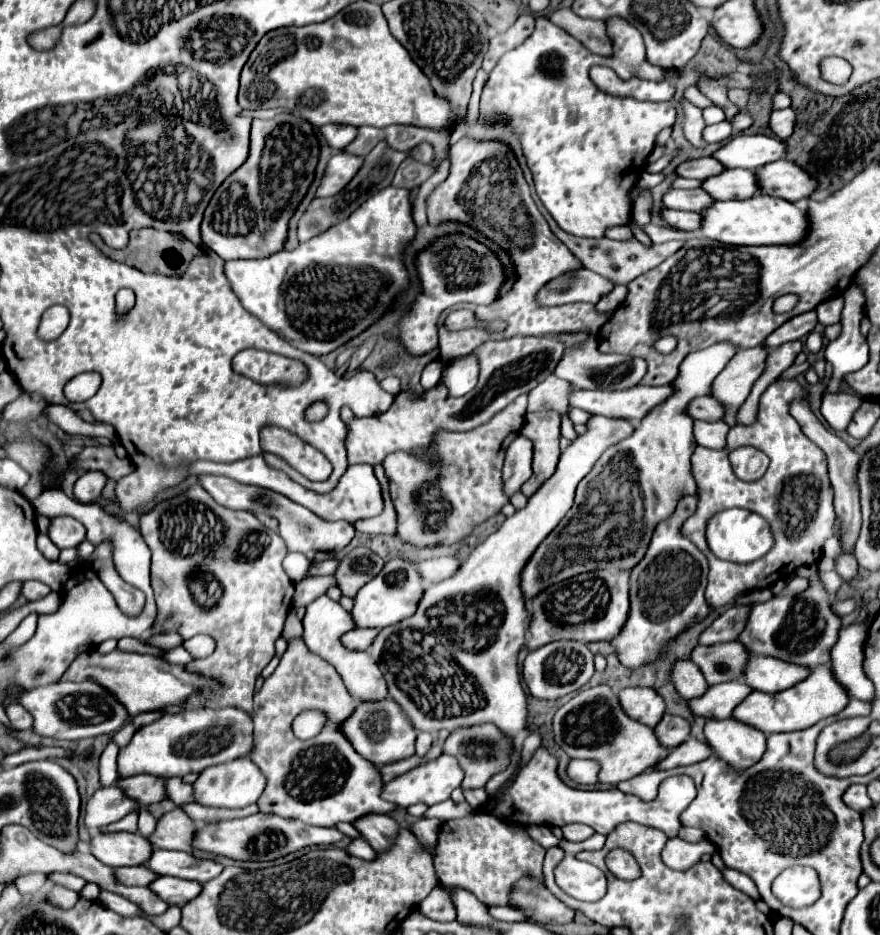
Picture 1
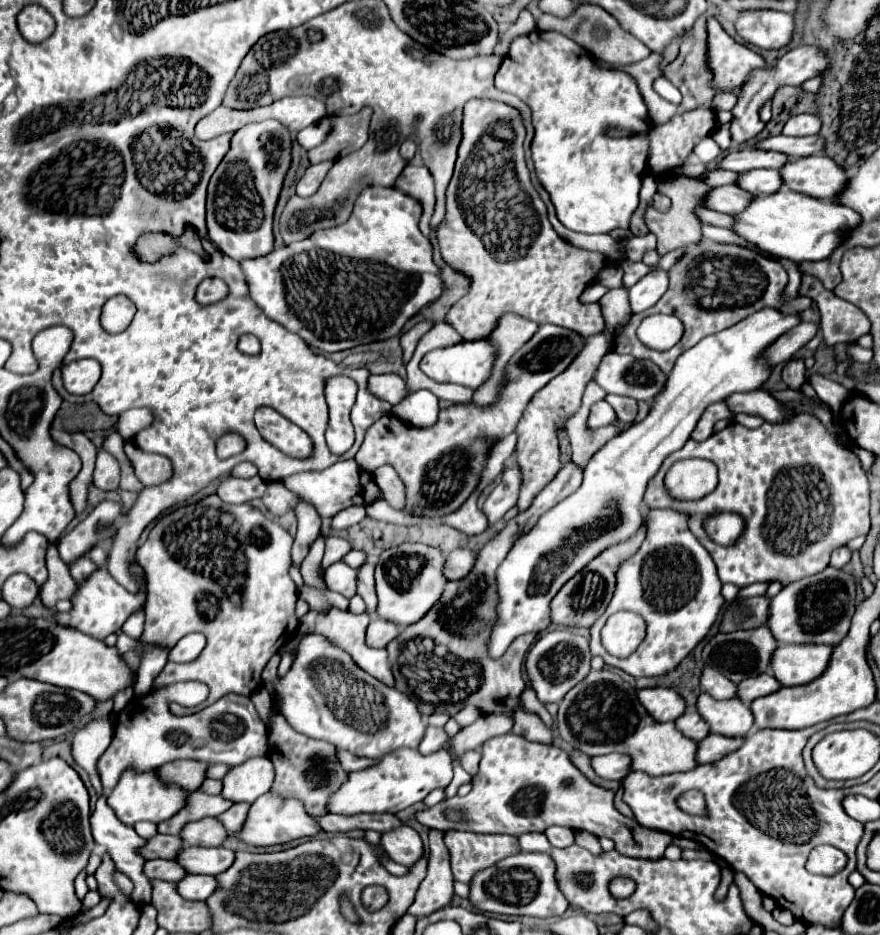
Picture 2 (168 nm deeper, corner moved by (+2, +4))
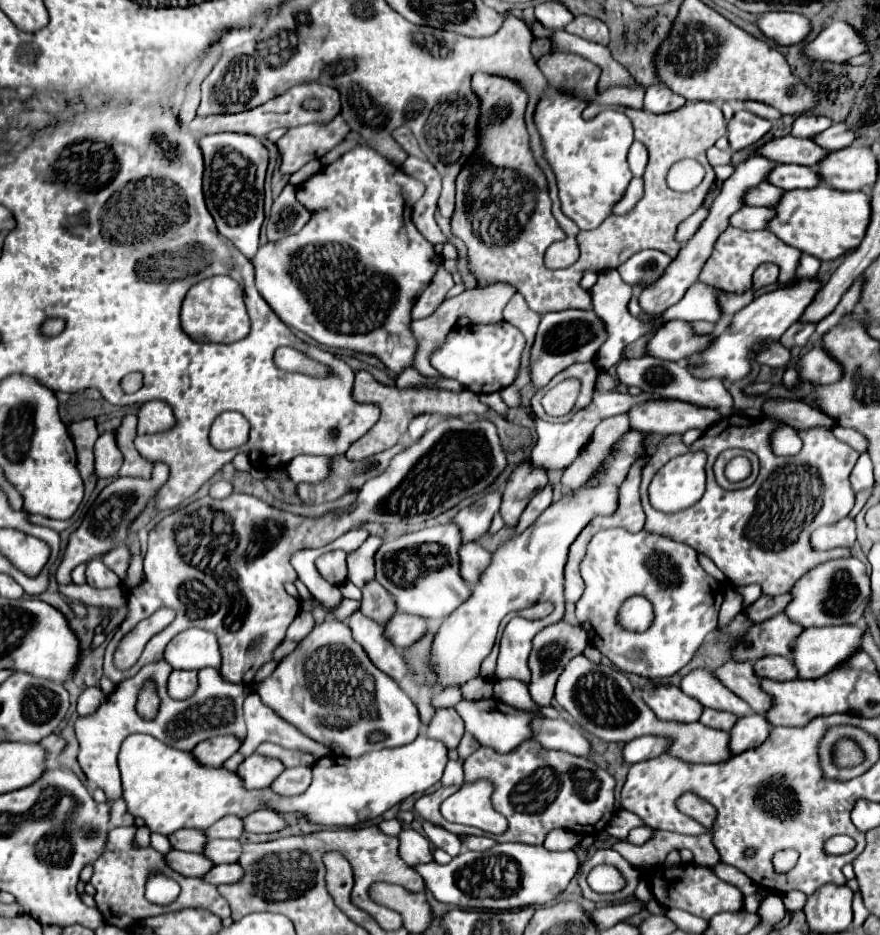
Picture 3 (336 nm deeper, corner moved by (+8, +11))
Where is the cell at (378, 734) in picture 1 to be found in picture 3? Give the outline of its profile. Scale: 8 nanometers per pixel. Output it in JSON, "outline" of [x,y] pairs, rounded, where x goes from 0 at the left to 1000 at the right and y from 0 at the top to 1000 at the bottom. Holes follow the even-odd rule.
{"outline":[[[372,662],[363,666],[340,690],[326,701],[315,716],[299,728],[292,730],[290,737],[301,754],[306,754],[313,763],[317,763],[324,771],[335,775],[349,788],[376,797],[383,807],[392,810],[410,810],[422,803],[431,803],[438,799],[453,799],[472,793],[476,786],[478,769],[472,752],[463,745],[463,741],[435,718],[431,718],[415,696],[401,686],[399,673],[381,662]]]}

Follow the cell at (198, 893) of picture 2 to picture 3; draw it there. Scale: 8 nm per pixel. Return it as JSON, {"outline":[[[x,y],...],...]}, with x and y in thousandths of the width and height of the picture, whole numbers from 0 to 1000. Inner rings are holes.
{"outline":[[[269,923],[265,925],[244,925],[240,934],[235,934],[231,938],[231,942],[240,944],[240,947],[249,947],[249,944],[267,944],[274,936],[274,929]]]}

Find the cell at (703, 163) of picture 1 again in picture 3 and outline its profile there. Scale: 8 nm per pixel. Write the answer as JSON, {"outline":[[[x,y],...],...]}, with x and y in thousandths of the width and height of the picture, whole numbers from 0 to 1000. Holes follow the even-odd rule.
{"outline":[[[892,144],[885,149],[876,149],[869,155],[860,157],[858,166],[869,168],[878,174],[903,174],[903,176],[922,176],[924,179],[940,166],[940,161],[919,149]]]}

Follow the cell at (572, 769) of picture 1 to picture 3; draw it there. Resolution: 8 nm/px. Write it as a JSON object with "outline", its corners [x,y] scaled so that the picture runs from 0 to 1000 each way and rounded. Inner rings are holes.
{"outline":[[[726,788],[726,790],[719,790],[715,795],[710,795],[710,799],[706,801],[706,812],[708,816],[726,816],[726,814],[733,814],[733,812],[742,812],[742,810],[749,810],[758,799],[758,793],[756,790],[749,790],[749,788]]]}

